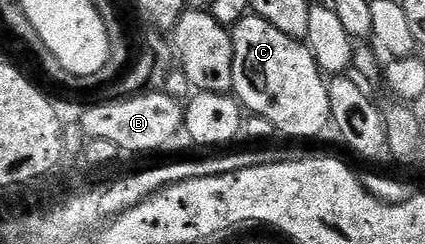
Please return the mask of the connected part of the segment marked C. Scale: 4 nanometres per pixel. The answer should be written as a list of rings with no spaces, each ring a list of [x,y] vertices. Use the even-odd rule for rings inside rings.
[[[246,16],[231,30],[231,43],[233,94],[251,114],[269,120],[269,124],[273,124],[280,135],[288,134],[291,138],[315,138],[323,129],[328,129],[331,113],[325,75],[300,39],[285,36],[285,32],[277,32],[277,28],[269,24],[269,20]]]

